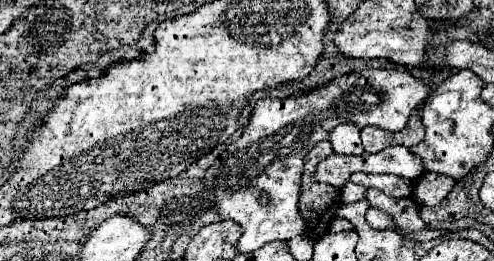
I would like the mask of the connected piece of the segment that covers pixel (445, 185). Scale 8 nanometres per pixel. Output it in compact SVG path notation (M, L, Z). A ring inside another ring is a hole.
M424 172L414 185L412 199L418 205L437 205L446 198L454 185L456 185L454 179L448 179L448 177L432 172Z

